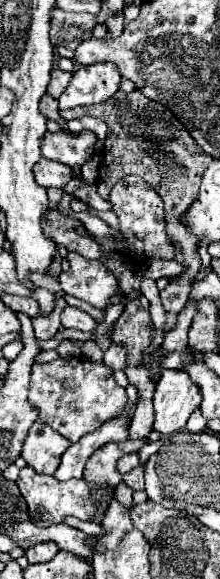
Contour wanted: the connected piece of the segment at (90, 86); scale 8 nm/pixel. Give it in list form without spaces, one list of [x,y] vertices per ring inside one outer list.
[[[110,62],[80,66],[74,72],[68,88],[58,98],[58,108],[64,110],[88,104],[102,104],[120,90],[120,82],[122,76]]]

